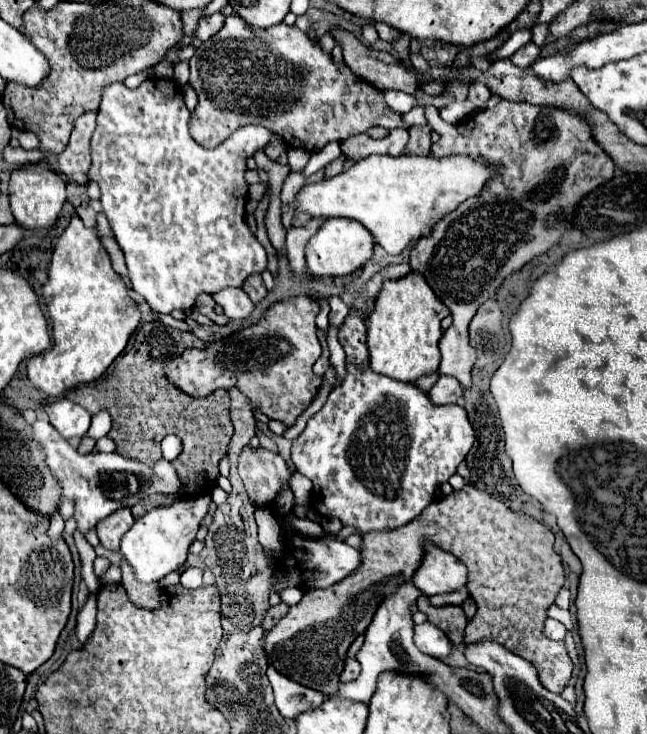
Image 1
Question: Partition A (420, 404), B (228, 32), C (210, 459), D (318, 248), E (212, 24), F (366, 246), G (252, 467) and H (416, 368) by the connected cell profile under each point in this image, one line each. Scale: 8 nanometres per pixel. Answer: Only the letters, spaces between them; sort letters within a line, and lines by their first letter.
A
B
C
D F
E
G
H

